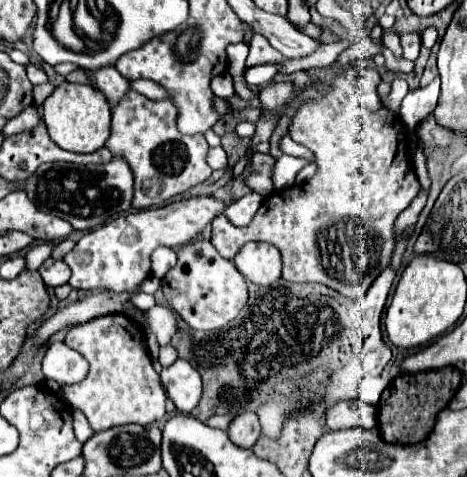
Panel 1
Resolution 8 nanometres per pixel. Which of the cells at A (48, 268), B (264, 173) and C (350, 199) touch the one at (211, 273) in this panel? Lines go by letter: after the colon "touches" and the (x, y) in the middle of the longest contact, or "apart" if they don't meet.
A: apart
B: apart
C: touches (218, 251)

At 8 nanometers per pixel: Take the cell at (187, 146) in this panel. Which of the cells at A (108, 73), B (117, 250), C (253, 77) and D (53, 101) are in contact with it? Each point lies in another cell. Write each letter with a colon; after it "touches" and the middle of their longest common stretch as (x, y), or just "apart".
A: touches (120, 97)
B: touches (149, 207)
C: apart
D: touches (110, 127)

